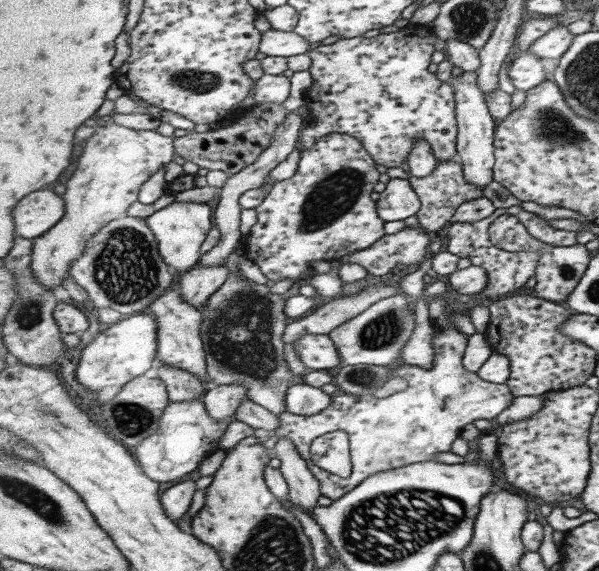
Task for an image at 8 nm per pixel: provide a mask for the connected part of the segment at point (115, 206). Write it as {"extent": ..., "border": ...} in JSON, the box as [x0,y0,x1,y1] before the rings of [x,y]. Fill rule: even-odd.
{"extent":[33,122,176,290],"border":[[[107,122],[97,127],[97,134],[89,138],[83,156],[71,178],[66,182],[65,216],[51,231],[34,239],[33,274],[46,290],[59,288],[70,276],[73,262],[85,254],[89,240],[114,220],[125,216],[129,206],[137,202],[141,186],[176,154],[175,137],[156,131],[133,130]]]}

